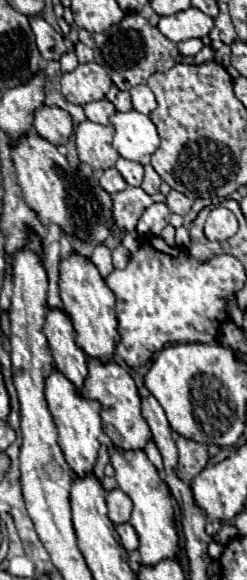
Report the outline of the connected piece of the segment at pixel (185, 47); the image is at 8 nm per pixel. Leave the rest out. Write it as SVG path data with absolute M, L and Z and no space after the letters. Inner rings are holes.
M189 39L189 41L179 43L177 47L179 47L181 55L197 55L203 49L203 43L199 39Z

